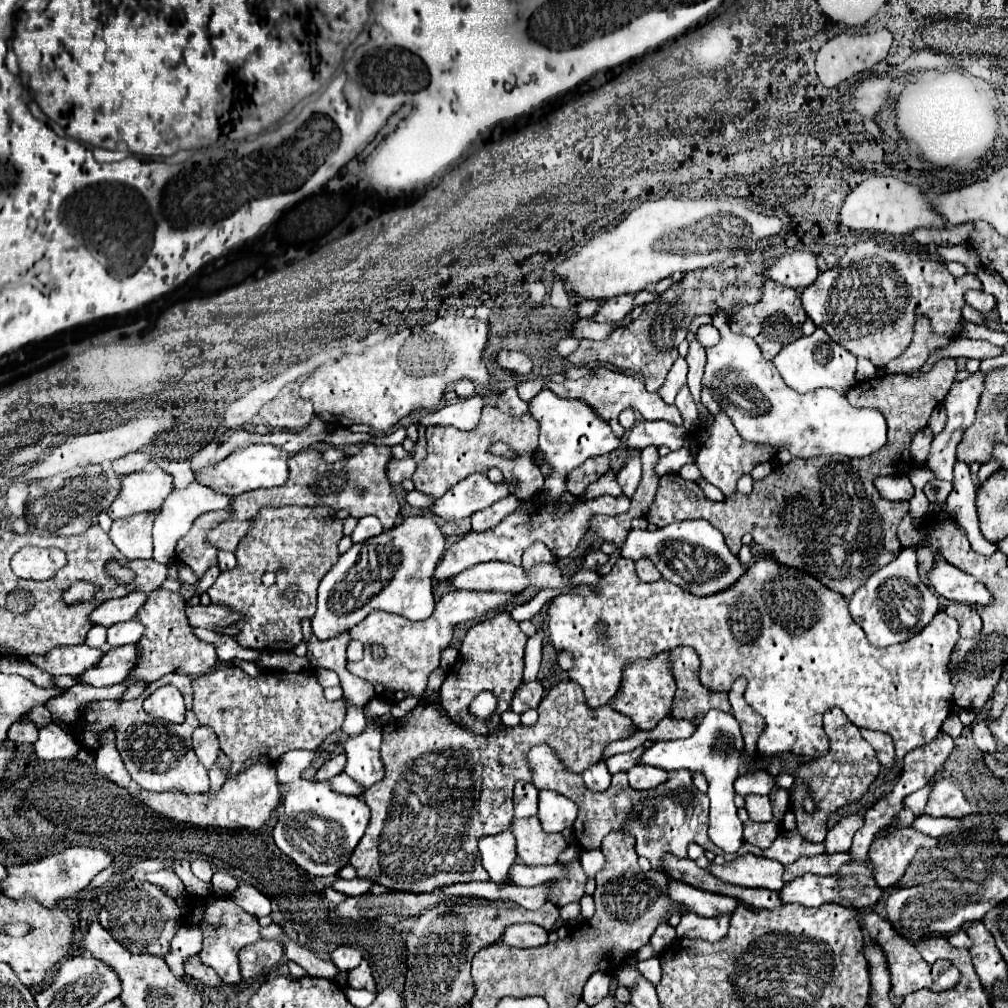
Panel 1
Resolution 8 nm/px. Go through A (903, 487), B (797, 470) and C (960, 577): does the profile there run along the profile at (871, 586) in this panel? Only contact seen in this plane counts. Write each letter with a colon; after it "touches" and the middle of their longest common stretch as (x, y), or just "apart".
A: apart
B: touches (874, 572)
C: touches (934, 592)

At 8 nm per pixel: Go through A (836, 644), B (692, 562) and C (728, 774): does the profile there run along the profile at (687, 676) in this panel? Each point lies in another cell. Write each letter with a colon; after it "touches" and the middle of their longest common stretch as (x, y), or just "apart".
A: touches (698, 669)
B: apart
C: touches (710, 710)

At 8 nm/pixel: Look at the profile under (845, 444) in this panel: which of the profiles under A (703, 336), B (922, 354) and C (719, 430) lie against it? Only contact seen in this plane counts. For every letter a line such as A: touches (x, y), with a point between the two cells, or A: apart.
A: touches (719, 334)
B: apart
C: touches (742, 436)

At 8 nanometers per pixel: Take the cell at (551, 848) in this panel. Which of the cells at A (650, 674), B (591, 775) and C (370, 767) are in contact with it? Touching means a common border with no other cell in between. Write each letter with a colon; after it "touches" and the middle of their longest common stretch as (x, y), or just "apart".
A: apart
B: apart
C: apart

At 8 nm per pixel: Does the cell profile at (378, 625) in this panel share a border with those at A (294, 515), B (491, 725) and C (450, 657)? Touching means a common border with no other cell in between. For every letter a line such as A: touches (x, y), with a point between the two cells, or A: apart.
A: apart
B: touches (481, 618)
C: touches (440, 653)

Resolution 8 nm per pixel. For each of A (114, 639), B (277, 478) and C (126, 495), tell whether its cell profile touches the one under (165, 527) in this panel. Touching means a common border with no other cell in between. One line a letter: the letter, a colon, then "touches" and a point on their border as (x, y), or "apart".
A: apart
B: touches (213, 489)
C: touches (164, 500)

